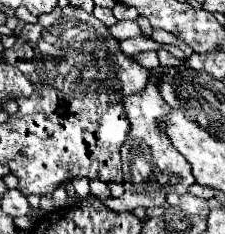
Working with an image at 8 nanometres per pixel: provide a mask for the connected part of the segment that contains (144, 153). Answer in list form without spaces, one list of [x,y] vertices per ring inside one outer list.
[[[149,69],[149,79],[147,79],[145,89],[123,99],[123,109],[131,123],[127,139],[121,145],[125,193],[117,199],[113,199],[113,197],[99,199],[111,211],[133,211],[139,205],[145,209],[159,207],[165,203],[167,193],[187,193],[187,189],[195,183],[189,161],[173,147],[167,133],[159,127],[159,121],[173,111],[159,93],[161,77],[163,77],[161,71]]]

